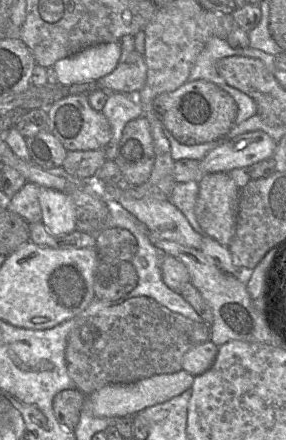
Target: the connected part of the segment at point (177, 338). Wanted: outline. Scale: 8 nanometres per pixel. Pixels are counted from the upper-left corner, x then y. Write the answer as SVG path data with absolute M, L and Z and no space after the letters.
M136 297L118 306L111 306L89 317L71 330L67 338L65 359L75 389L88 396L107 385L131 384L160 374L182 370L184 355L193 347L210 341L210 326L170 311L154 299Z

